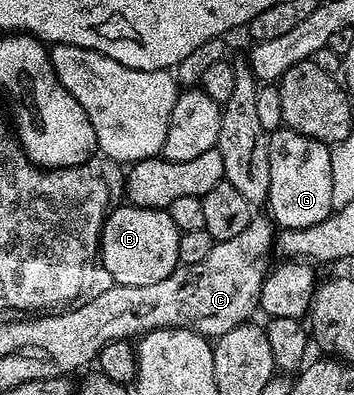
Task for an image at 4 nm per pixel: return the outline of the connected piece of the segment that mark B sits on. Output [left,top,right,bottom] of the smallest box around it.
[98,203,181,287]

